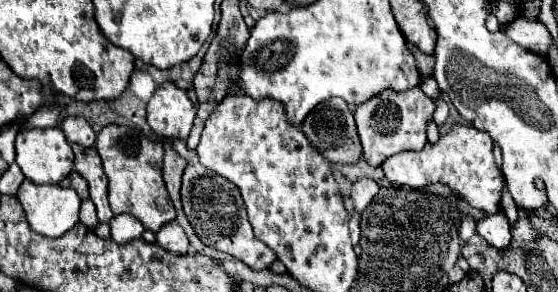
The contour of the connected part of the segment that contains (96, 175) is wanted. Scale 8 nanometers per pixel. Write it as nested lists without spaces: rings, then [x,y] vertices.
[[[72,146],[74,150],[74,170],[84,176],[84,180],[90,186],[90,200],[98,208],[98,220],[100,222],[110,222],[112,220],[112,210],[108,204],[108,178],[102,170],[100,156],[96,148],[84,150],[84,146]]]

